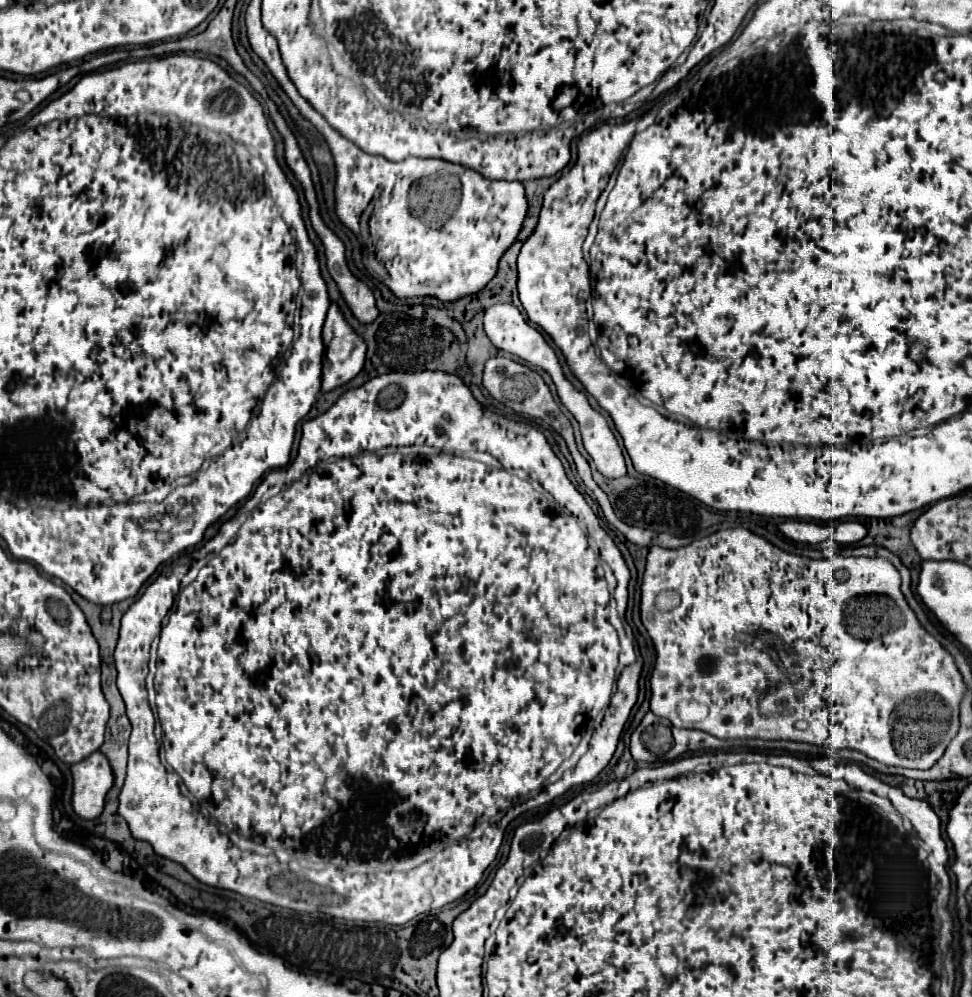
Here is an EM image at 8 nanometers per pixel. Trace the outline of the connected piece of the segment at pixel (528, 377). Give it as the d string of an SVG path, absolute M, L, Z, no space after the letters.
M492 357L492 359L486 361L486 367L484 367L484 387L488 389L488 393L490 393L494 399L498 399L500 403L508 405L508 407L514 409L516 413L524 413L524 415L530 415L530 417L534 417L534 419L542 419L542 421L548 423L552 429L556 429L556 431L566 439L568 449L570 449L570 453L572 453L572 459L574 459L574 463L576 463L578 475L582 477L582 481L586 483L586 487L590 487L590 489L594 491L594 495L596 495L596 499L598 499L598 503L600 503L600 507L602 507L602 511L604 511L606 521L608 521L610 525L614 525L630 543L634 543L634 545L638 545L638 547L650 547L650 545L654 543L654 533L652 533L650 529L630 527L630 525L622 523L622 521L614 515L614 509L612 509L612 505L610 505L610 501L608 501L608 495L594 483L594 479L592 479L592 475L590 475L590 465L588 465L588 461L580 455L580 451L578 451L578 447L576 447L570 421L568 421L566 415L560 411L560 407L558 407L558 403L554 401L554 397L552 397L548 385L544 383L544 379L542 379L536 371L532 371L530 367L526 367L526 365L522 365L522 363L514 361L514 359L508 359L508 357Z

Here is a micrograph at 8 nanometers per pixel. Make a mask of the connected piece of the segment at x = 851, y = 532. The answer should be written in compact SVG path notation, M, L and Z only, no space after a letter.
M849 519L839 522L834 539L840 545L854 545L866 537L866 527L862 523Z

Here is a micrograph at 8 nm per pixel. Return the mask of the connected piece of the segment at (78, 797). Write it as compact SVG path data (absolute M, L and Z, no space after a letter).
M98 751L92 757L70 767L74 777L72 809L82 819L96 819L104 809L104 799L112 787L112 771L108 759Z

